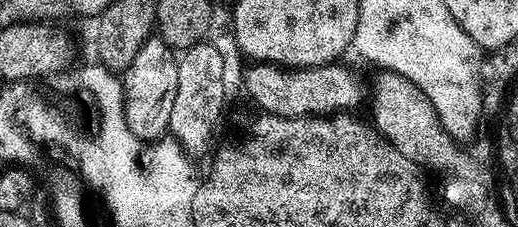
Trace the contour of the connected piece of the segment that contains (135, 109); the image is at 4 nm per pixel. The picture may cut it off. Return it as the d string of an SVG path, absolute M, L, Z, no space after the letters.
M151 38L140 46L136 58L121 73L122 110L132 134L142 142L153 142L167 135L172 118L172 105L176 98L176 70L178 56L159 38Z

